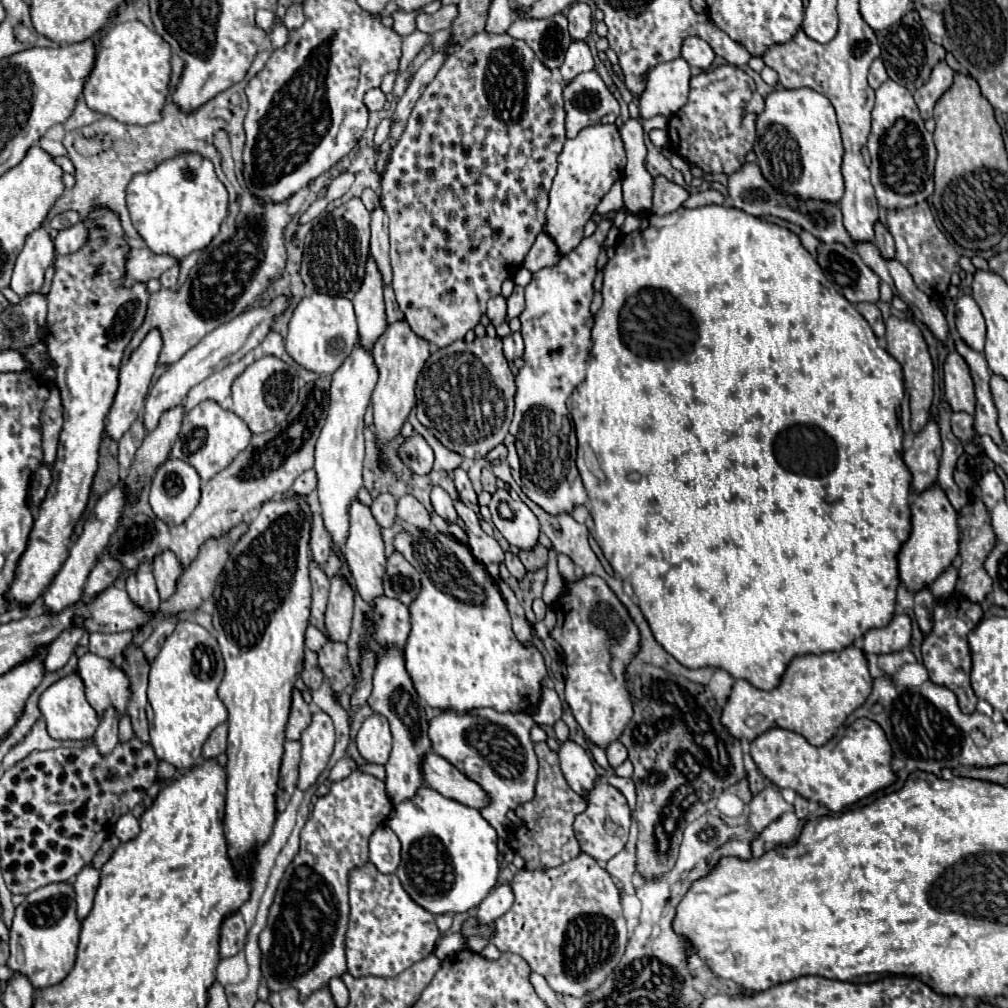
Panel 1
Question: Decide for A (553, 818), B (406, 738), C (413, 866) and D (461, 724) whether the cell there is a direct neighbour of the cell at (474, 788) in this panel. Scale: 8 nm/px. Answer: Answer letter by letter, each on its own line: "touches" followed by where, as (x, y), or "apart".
A: apart
B: touches (422, 768)
C: touches (452, 798)
D: touches (466, 776)

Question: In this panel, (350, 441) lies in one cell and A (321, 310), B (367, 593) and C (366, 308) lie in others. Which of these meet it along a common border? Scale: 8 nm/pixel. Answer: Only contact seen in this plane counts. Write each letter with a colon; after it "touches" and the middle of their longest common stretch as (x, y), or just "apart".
A: touches (345, 360)
B: touches (344, 545)
C: touches (364, 347)

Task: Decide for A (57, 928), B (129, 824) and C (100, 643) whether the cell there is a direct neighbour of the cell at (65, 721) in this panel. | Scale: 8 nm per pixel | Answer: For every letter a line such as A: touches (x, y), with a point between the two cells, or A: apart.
A: apart
B: apart
C: apart

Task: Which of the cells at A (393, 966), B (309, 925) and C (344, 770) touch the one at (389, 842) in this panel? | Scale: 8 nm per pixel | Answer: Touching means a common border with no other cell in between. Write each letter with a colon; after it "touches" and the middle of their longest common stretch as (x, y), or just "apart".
A: touches (379, 870)
B: touches (370, 837)
C: apart

